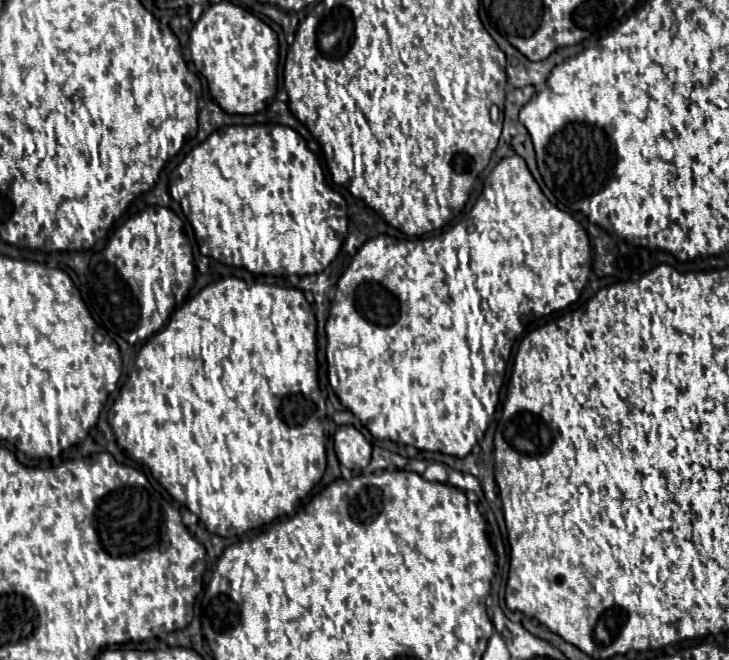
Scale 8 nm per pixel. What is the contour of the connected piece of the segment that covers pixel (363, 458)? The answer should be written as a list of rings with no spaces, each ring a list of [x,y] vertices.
[[[343,425],[335,433],[335,453],[341,465],[361,471],[371,461],[371,443],[353,425]]]

